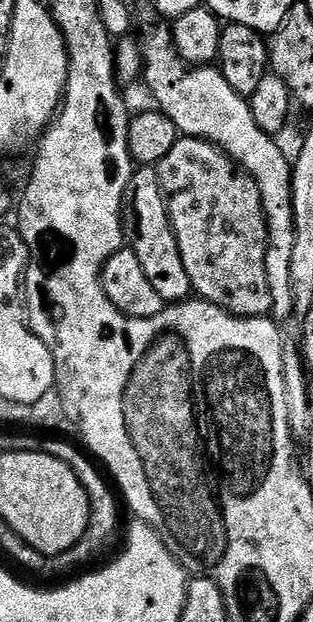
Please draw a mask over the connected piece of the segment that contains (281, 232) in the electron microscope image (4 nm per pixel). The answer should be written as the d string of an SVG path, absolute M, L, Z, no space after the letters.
M153 22L139 35L144 62L143 82L153 93L156 109L165 114L187 138L205 138L237 163L255 180L263 200L267 220L269 247L267 248L267 286L271 288L272 317L294 317L295 288L291 280L291 255L295 248L295 212L293 211L293 167L291 158L281 151L278 139L263 132L255 124L248 101L227 84L220 69L213 66L191 68L178 56L173 44L173 31L168 25Z

